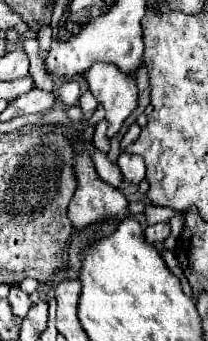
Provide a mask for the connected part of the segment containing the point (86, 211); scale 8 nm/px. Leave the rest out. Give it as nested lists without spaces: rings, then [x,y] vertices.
[[[76,156],[74,172],[78,178],[78,188],[76,198],[72,198],[68,206],[68,218],[72,220],[74,228],[82,230],[102,220],[120,222],[122,218],[126,218],[128,202],[124,194],[100,180],[90,156]]]

